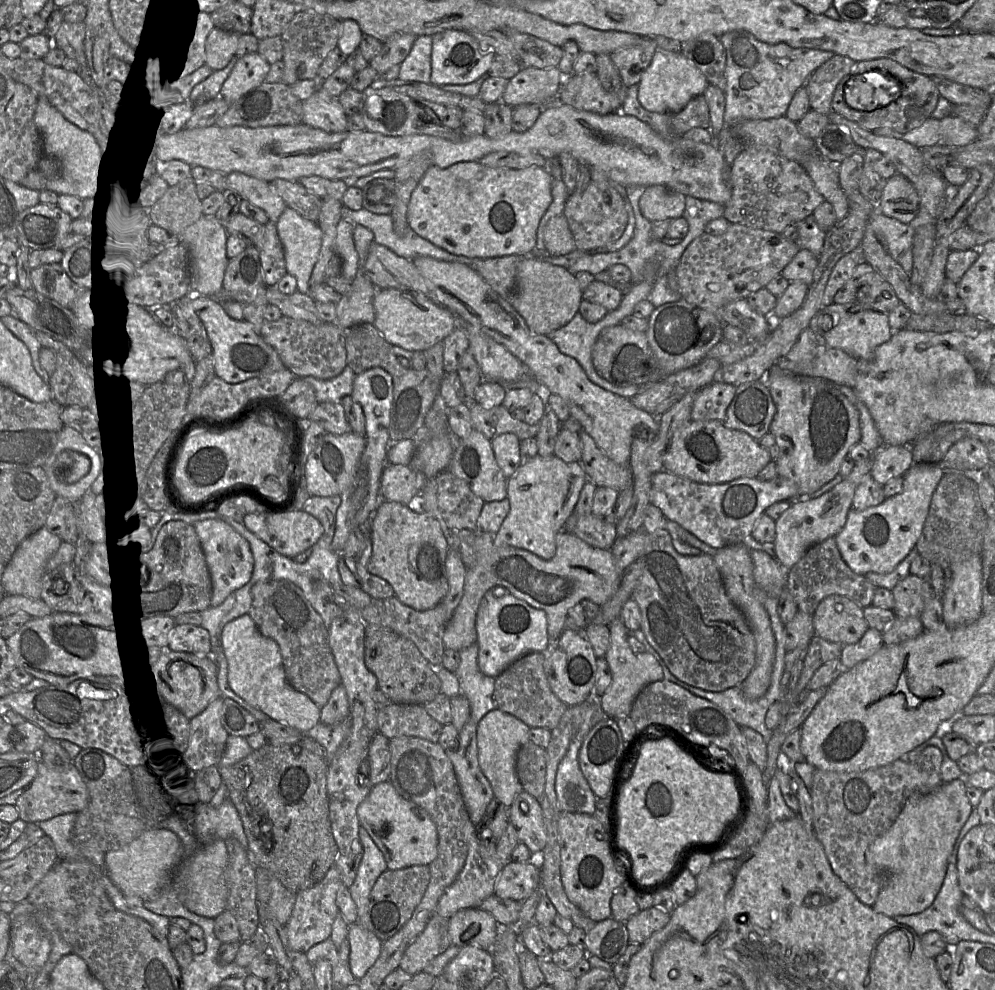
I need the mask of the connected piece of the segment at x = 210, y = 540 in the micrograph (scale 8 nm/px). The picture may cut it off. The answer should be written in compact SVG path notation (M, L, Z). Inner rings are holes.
M222 517L209 518L193 524L201 543L212 583L210 606L219 606L231 593L243 587L252 576L254 559L248 541Z

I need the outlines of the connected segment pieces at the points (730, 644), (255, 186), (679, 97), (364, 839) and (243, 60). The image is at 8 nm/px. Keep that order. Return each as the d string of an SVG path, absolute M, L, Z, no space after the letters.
M658 530L654 533L650 533L647 537L644 551L639 558L643 563L643 570L631 596L632 599L636 601L640 609L640 630L645 635L648 643L661 656L670 672L679 680L691 686L711 692L721 692L728 688L741 685L755 664L756 642L753 632L744 614L728 597L721 574L715 564L714 558L706 553L702 553L697 556L679 554L674 548L672 544L672 537L667 530Z
M237 171L225 176L226 187L236 190L242 198L263 209L271 221L277 222L287 205L269 182Z
M657 48L638 82L637 97L641 106L650 112L674 114L693 97L703 94L707 85L706 78L681 51Z
M361 826L358 831L358 836L363 854L355 880L348 890L355 902L357 915L360 918L367 910L370 892L378 877L388 869L383 854L375 845L367 831Z
M252 51L236 58L219 96L231 103L240 93L265 79L265 58Z

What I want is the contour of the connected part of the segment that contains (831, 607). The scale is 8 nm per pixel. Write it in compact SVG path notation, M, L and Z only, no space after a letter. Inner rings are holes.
M842 595L825 597L812 616L816 635L842 645L857 643L870 628L863 607Z

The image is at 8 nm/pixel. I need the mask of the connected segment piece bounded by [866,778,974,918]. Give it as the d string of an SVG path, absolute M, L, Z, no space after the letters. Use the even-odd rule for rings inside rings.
M964 778L942 783L935 790L912 794L893 825L877 837L866 851L866 861L886 874L872 906L888 917L921 913L939 893L959 833L973 811Z

